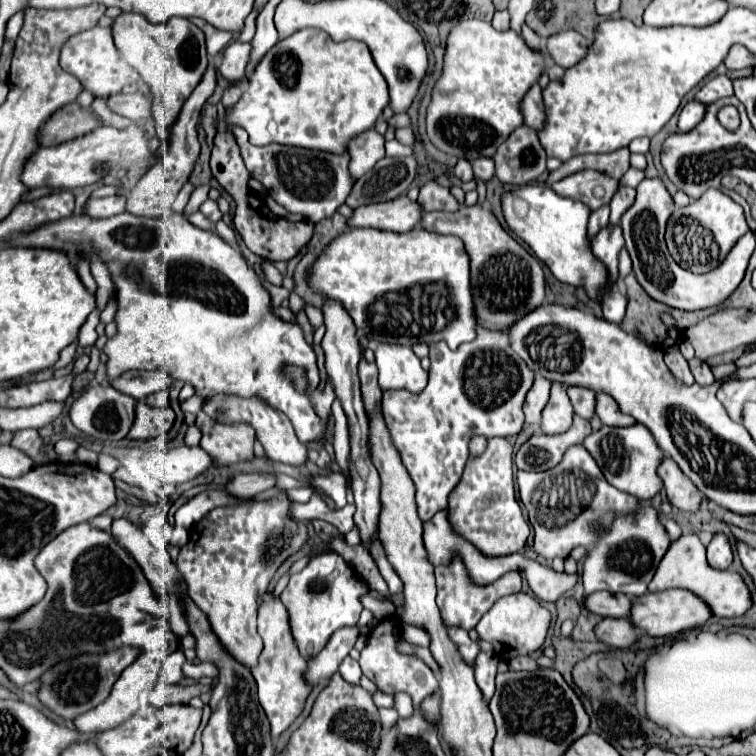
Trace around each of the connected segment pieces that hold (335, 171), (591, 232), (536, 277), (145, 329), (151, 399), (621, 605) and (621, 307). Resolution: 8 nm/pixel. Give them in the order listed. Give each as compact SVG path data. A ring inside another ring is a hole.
M230 126L236 144L240 146L242 160L250 170L252 178L256 178L280 206L284 206L292 214L302 214L308 222L320 222L336 212L338 206L344 204L354 178L348 172L350 154L332 154L322 150L306 150L298 146L270 144L270 146L254 146L248 142L248 134L240 126Z
M602 206L600 210L594 210L590 214L590 222L588 222L588 240L592 242L594 236L608 224L608 214L610 214L610 208L608 206Z
M476 204L462 206L456 214L452 212L428 212L422 214L420 226L436 234L452 234L464 242L466 254L470 258L472 274L472 298L476 322L488 330L508 332L516 320L524 318L528 312L544 304L544 270L536 256L522 248L496 220L496 216Z
M128 212L110 218L88 218L88 216L68 216L64 220L44 224L28 234L18 234L10 240L10 246L26 248L48 248L66 252L70 258L84 254L88 256L88 246L102 258L108 266L110 278L116 286L116 324L118 332L108 338L104 352L108 354L106 374L114 382L120 374L128 370L170 370L174 380L192 384L198 396L210 398L216 394L232 394L240 398L258 398L274 410L286 414L296 430L300 442L312 442L324 438L324 422L312 410L312 404L304 394L296 394L292 384L282 378L280 366L292 362L304 366L310 386L318 386L318 366L312 346L304 340L302 328L292 322L276 318L270 310L270 296L262 288L260 278L248 268L242 254L226 244L214 232L200 230L192 226L182 214L170 214L168 218L142 218ZM156 262L164 262L164 274L158 276Z
M160 390L160 392L154 392L154 394L146 396L142 402L144 402L144 404L148 404L148 406L154 406L154 408L166 408L166 406L170 406L168 390Z
M594 592L584 596L584 608L602 616L602 618L628 618L630 598L624 594L608 594L608 592Z
M610 284L610 292L602 296L602 312L604 312L604 320L614 322L618 326L622 324L626 312L626 296L618 292L616 284Z

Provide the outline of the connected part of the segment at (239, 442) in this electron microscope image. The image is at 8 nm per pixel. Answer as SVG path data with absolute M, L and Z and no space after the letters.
M198 412L196 424L202 430L200 446L216 458L216 466L228 466L254 458L254 428L246 422L222 424L204 412Z

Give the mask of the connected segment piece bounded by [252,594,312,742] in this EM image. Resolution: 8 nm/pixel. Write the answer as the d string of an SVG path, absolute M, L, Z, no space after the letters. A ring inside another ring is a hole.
M264 594L262 606L258 608L258 634L264 640L264 650L260 654L258 666L252 668L252 676L258 682L260 706L264 708L264 712L268 716L272 740L276 742L278 736L304 710L304 702L306 702L308 694L312 692L312 686L304 678L304 674L308 670L308 662L302 660L300 652L296 650L296 644L292 642L292 634L288 630L288 612L284 610L284 604L280 600L274 600L270 594Z

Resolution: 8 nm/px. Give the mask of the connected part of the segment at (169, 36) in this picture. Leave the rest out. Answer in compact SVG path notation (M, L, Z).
M122 14L118 16L118 34L114 26L114 42L124 60L150 86L152 94L150 110L156 122L156 134L162 140L162 146L156 150L156 158L164 160L168 152L166 140L170 138L170 130L178 120L184 102L198 86L208 66L204 32L186 18L170 18L166 24L152 24L142 14Z

